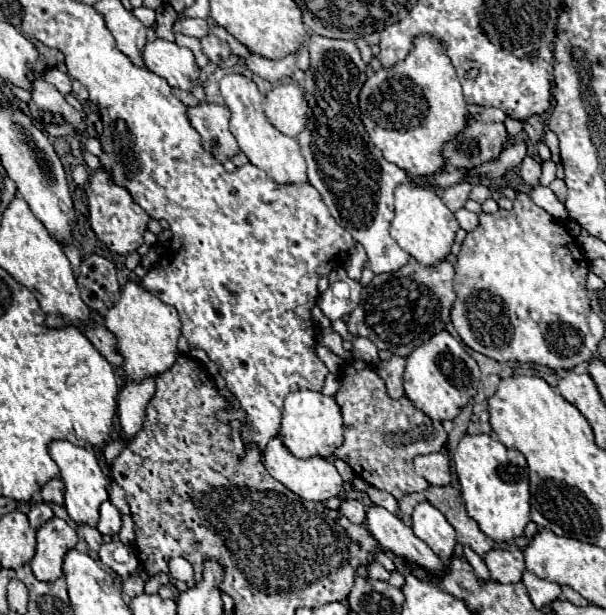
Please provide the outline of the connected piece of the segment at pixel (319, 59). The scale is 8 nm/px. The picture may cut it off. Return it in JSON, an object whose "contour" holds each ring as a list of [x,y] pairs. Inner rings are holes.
{"contour":[[[310,35],[306,47],[310,51],[310,69],[304,71],[308,119],[306,127],[298,133],[298,143],[308,163],[310,185],[322,195],[338,225],[366,249],[374,273],[398,271],[398,267],[408,263],[410,255],[388,233],[394,219],[394,187],[414,181],[398,165],[386,161],[382,151],[370,143],[358,115],[358,91],[366,83],[368,65],[362,61],[354,41]]]}

